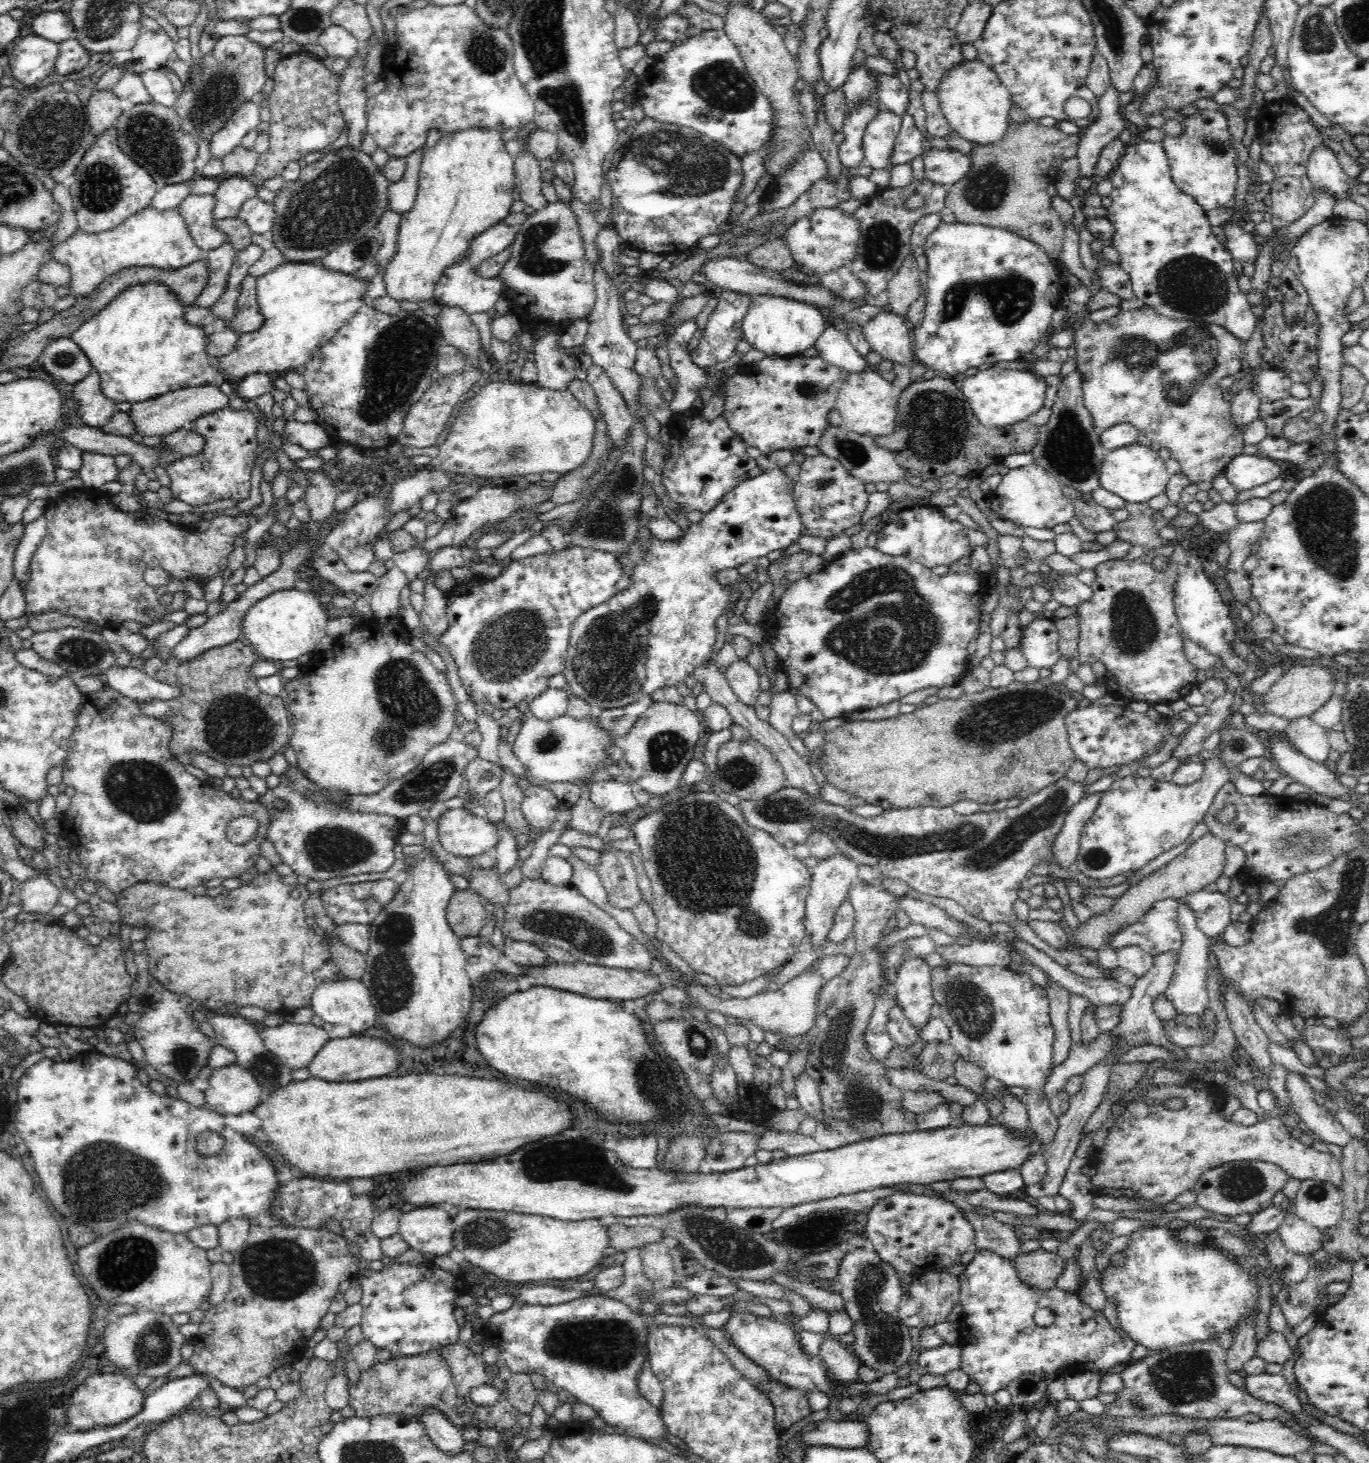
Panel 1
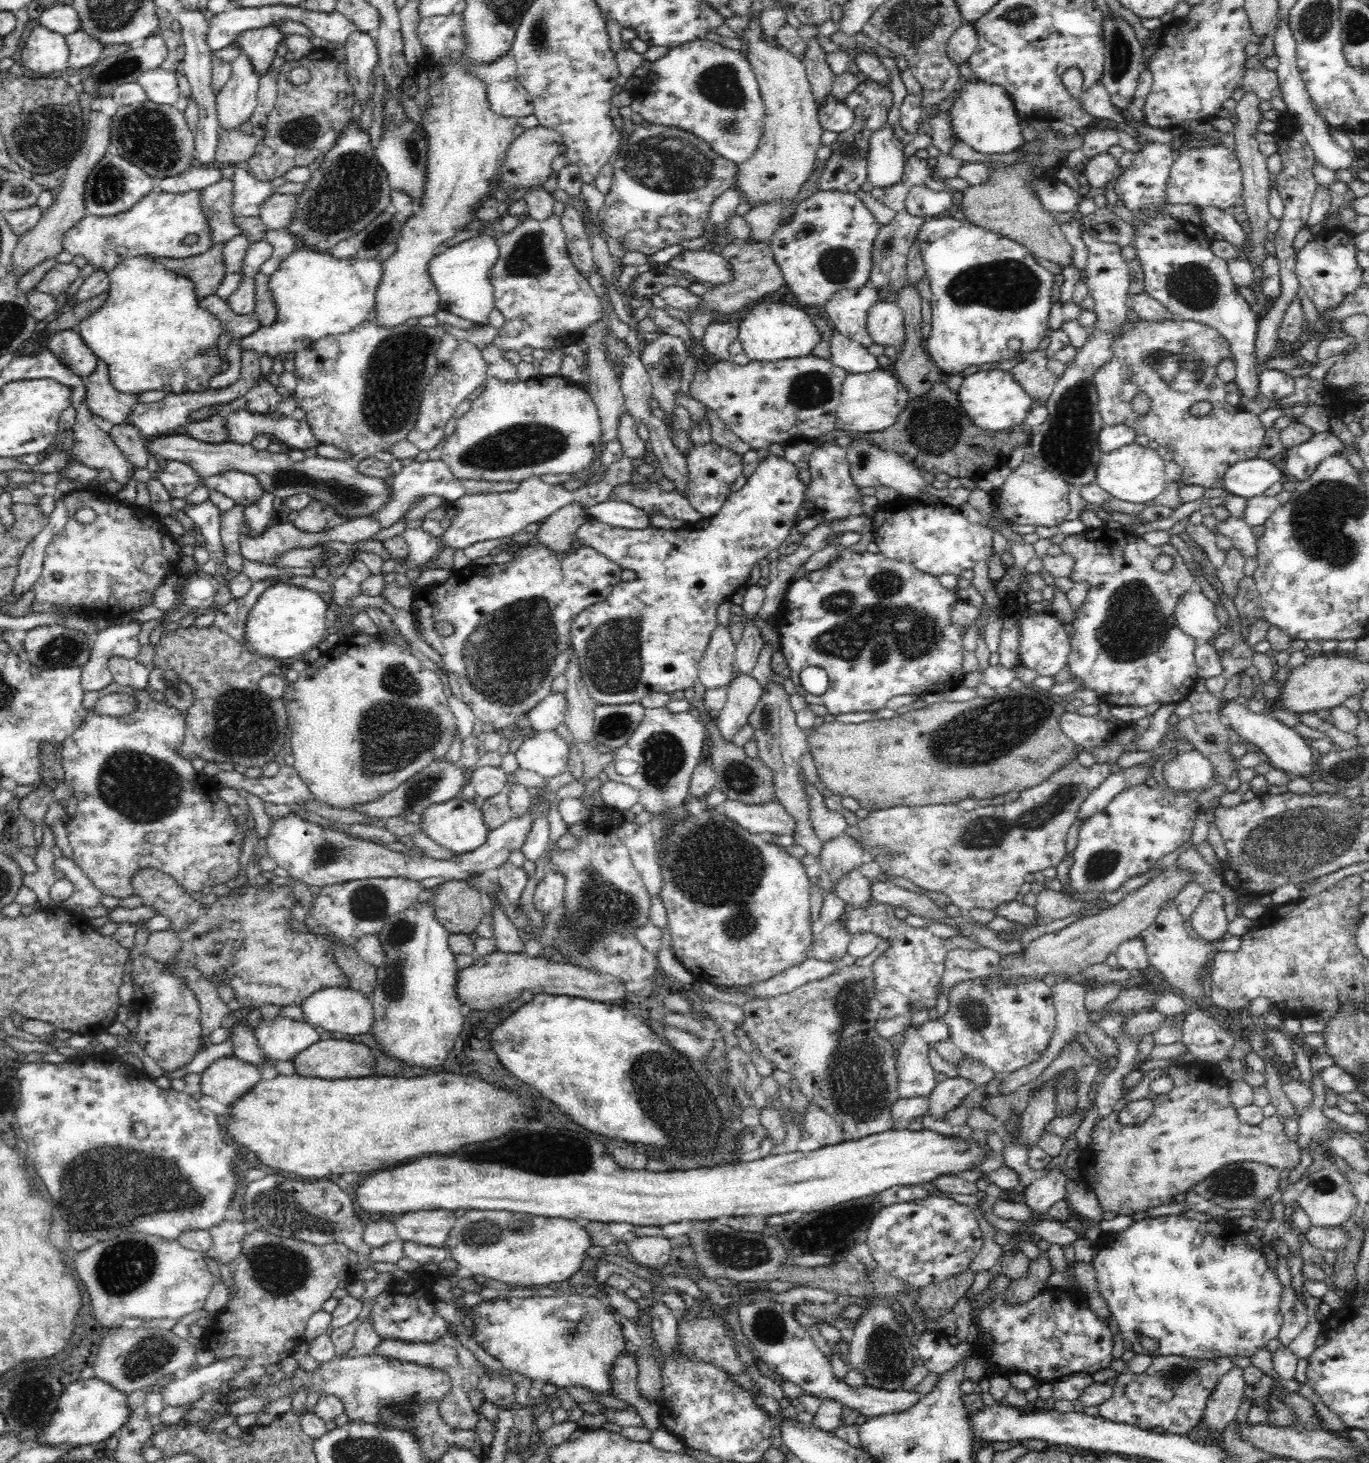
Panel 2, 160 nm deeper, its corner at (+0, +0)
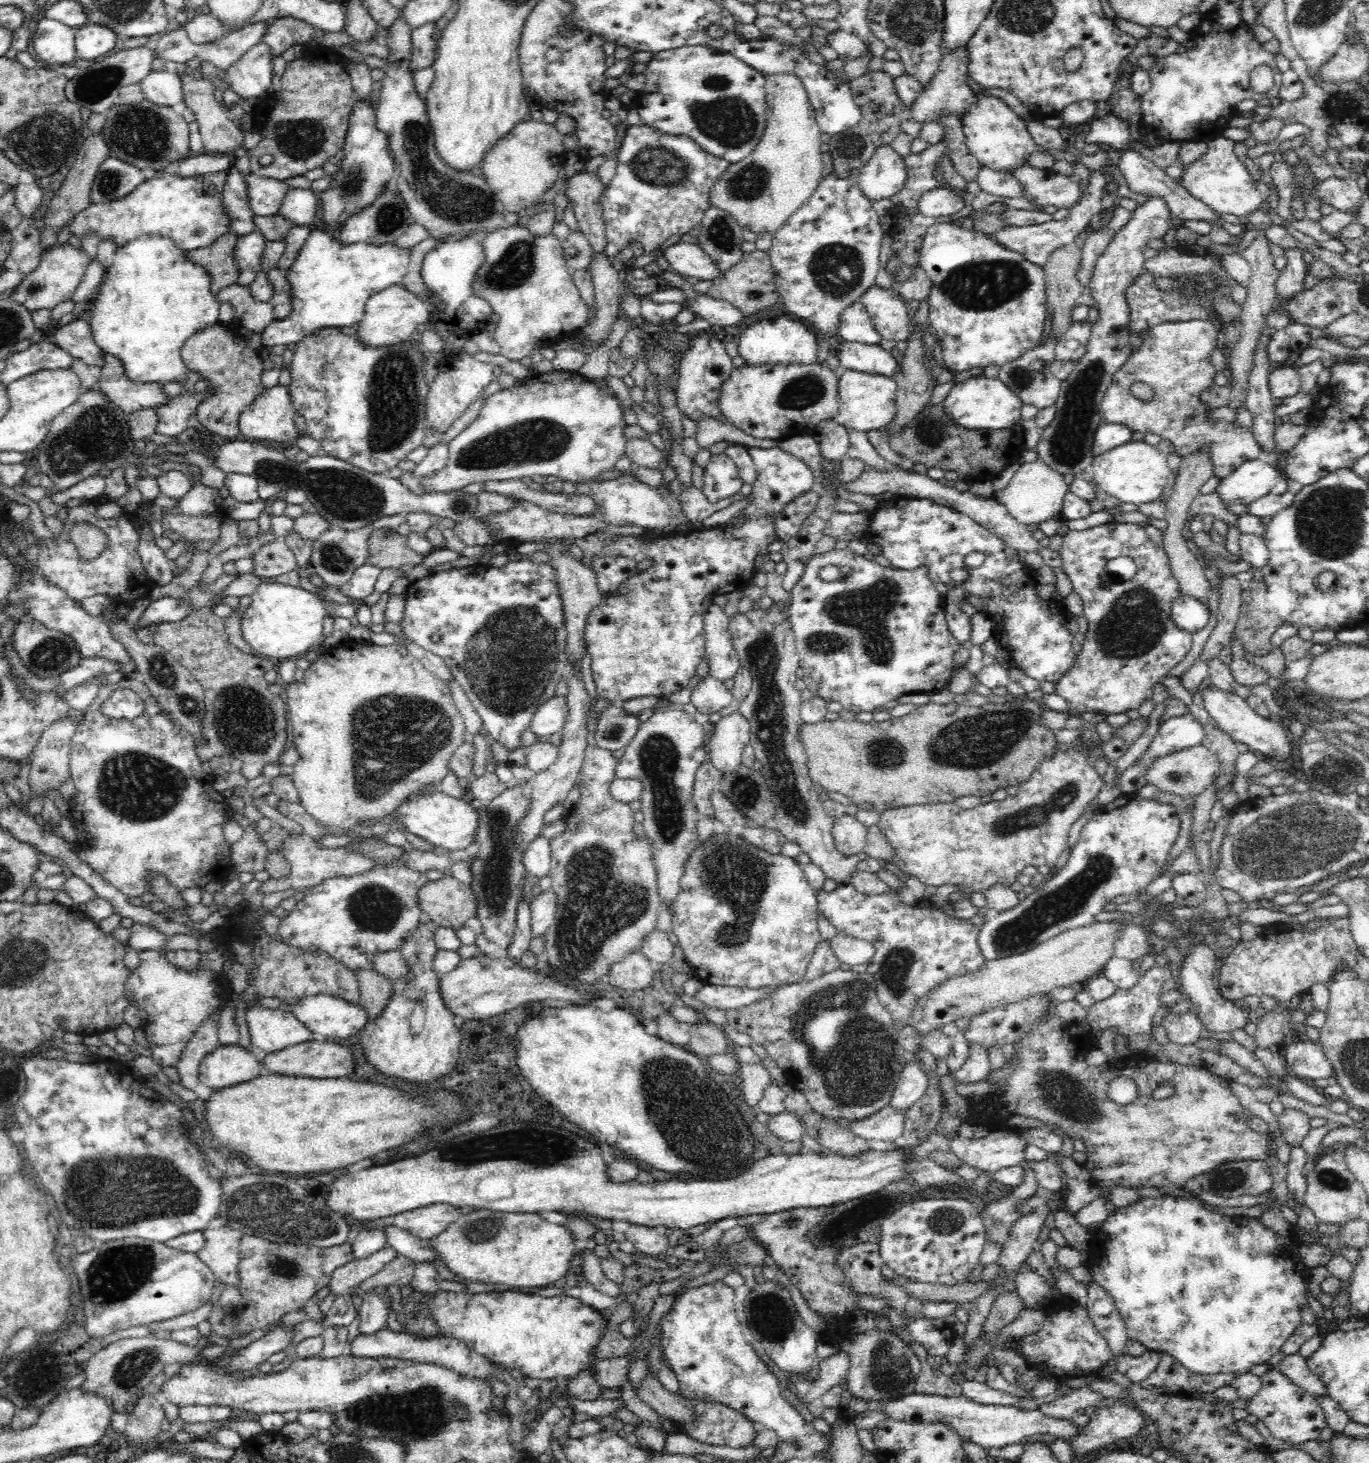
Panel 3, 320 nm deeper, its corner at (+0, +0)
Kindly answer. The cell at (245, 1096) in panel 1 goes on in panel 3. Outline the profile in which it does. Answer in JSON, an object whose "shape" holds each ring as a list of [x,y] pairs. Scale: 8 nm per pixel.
{"shape":[[[218,1045],[200,1062],[199,1081],[212,1091],[242,1084],[260,1076],[263,1064],[252,1051],[239,1046]]]}

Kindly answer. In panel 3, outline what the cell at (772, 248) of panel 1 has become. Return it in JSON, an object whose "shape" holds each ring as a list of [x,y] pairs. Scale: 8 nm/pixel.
{"shape":[[[757,250],[751,254],[745,253],[738,265],[732,266],[730,270],[724,271],[724,274],[718,275],[711,281],[712,285],[706,294],[712,298],[729,302],[733,307],[742,311],[746,317],[774,306],[780,298],[773,278],[773,266],[769,252]]]}

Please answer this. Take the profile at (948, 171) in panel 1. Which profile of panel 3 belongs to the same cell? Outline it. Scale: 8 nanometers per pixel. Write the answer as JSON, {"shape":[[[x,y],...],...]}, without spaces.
{"shape":[[[981,166],[976,176],[976,182],[981,190],[988,194],[1002,196],[1002,198],[1018,198],[1024,196],[1024,187],[1012,173],[998,172]]]}

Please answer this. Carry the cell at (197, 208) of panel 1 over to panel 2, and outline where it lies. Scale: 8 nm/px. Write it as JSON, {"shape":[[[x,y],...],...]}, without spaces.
{"shape":[[[221,178],[214,184],[202,189],[202,211],[210,225],[210,242],[225,244],[234,236],[240,235],[240,228],[234,223],[234,181],[230,178]]]}

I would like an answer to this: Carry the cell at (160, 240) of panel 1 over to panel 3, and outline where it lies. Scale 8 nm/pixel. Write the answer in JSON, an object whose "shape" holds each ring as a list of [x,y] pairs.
{"shape":[[[166,170],[157,171],[154,178],[146,179],[139,184],[132,193],[123,199],[111,200],[103,203],[90,203],[88,208],[79,212],[72,220],[70,234],[76,234],[81,239],[87,232],[97,232],[100,239],[112,239],[120,248],[128,241],[136,240],[136,237],[144,235],[160,235],[172,237],[176,243],[186,252],[198,248],[207,248],[217,238],[230,231],[230,213],[226,211],[222,203],[222,190],[226,184],[228,171],[207,172],[198,176],[183,176],[176,173],[168,173]]]}

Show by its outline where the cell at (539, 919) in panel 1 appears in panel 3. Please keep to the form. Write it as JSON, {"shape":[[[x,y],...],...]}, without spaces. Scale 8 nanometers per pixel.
{"shape":[[[633,951],[625,960],[615,963],[611,972],[605,977],[606,981],[622,990],[643,990],[650,986],[655,974],[642,952]]]}

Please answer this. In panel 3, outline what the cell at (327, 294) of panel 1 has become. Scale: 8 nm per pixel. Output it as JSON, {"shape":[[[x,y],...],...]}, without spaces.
{"shape":[[[313,228],[309,234],[303,250],[298,254],[297,260],[286,269],[288,281],[292,287],[292,312],[282,320],[272,321],[261,333],[262,347],[288,346],[300,342],[304,337],[314,334],[318,328],[354,326],[364,318],[365,304],[376,292],[384,290],[394,284],[401,284],[402,279],[410,272],[411,250],[398,248],[394,243],[367,244],[360,241],[357,244],[345,246],[338,238],[338,232],[328,229]]]}

